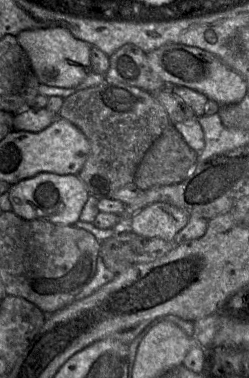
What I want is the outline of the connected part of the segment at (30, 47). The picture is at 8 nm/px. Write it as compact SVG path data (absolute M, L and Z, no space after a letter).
M29 29L20 32L16 39L26 53L41 84L59 88L74 88L94 72L92 64L93 46L75 38L67 29Z

